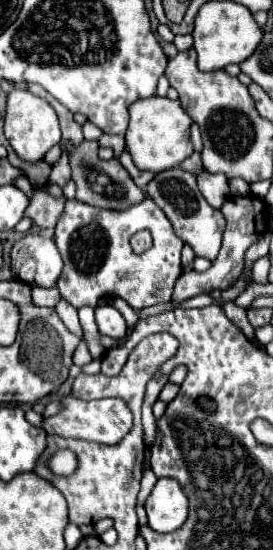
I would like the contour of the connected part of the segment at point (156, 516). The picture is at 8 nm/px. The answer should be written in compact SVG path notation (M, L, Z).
M159 478L151 496L145 502L149 526L155 532L167 534L179 530L187 520L189 502L179 482L173 478Z

